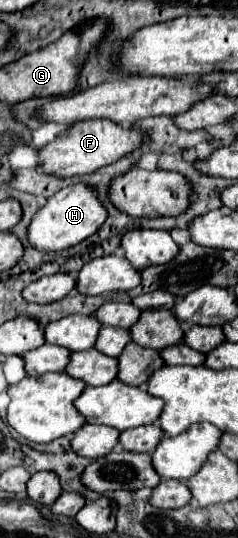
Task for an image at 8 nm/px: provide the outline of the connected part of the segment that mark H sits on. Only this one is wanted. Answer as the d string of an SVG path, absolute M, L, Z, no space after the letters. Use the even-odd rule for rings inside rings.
M72 184L48 198L46 204L34 214L28 226L28 242L40 252L60 252L92 236L104 224L104 220L106 210L98 202L94 188L90 188L88 184Z

